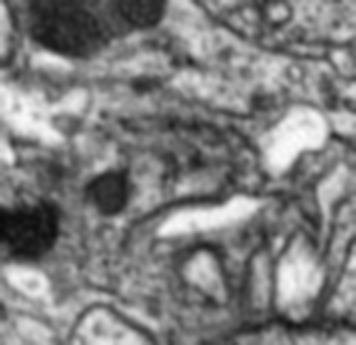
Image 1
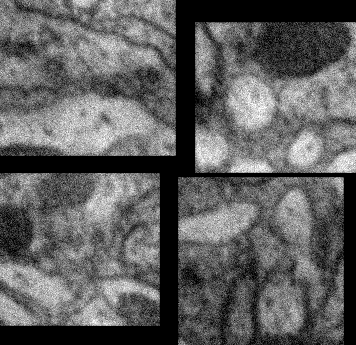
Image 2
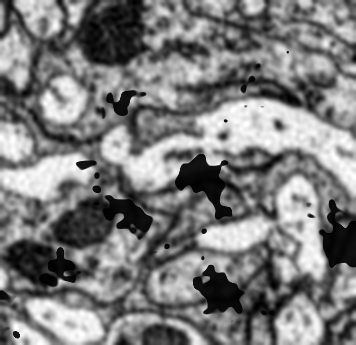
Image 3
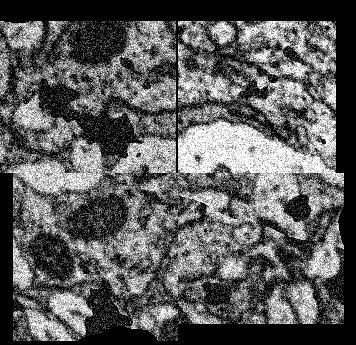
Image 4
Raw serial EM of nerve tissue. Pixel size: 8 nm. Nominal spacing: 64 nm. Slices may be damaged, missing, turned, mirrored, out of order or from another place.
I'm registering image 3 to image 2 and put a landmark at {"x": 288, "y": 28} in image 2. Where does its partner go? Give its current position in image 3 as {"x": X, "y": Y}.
{"x": 101, "y": 18}

